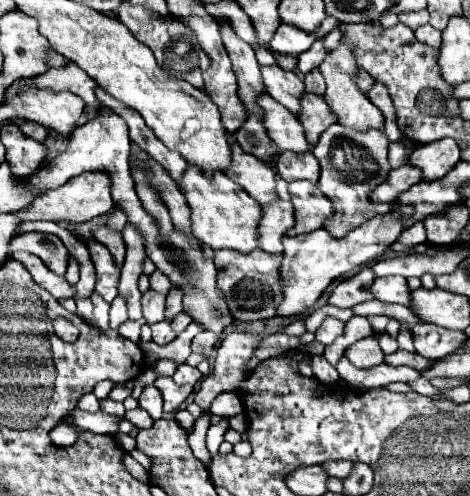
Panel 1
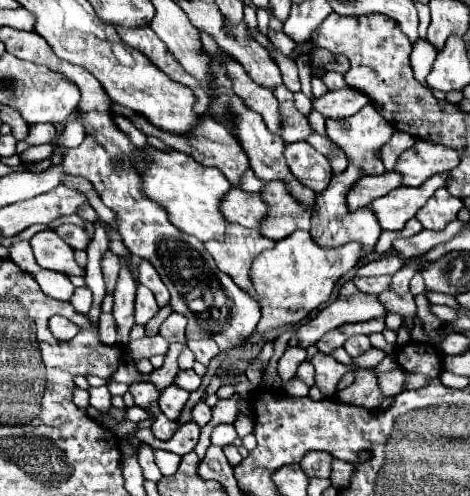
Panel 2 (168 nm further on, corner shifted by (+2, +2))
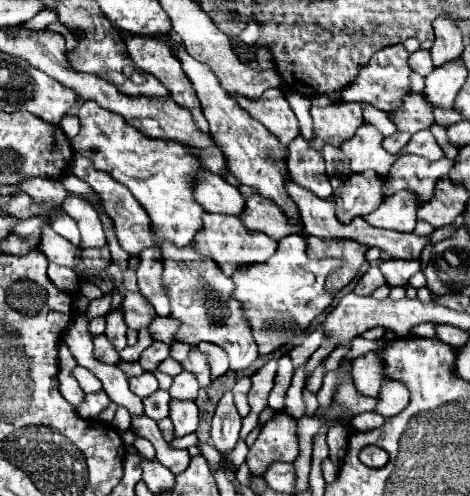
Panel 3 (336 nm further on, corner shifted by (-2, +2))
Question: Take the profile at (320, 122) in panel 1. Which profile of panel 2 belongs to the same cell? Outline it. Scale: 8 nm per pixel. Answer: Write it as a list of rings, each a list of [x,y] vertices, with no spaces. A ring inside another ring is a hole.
[[[284,85],[276,87],[274,91],[278,103],[280,103],[280,113],[282,113],[282,119],[284,119],[284,135],[282,139],[286,143],[294,143],[294,141],[306,141],[308,135],[312,133],[312,127],[308,123],[308,117],[302,115],[298,109],[296,109],[296,103],[294,103],[294,95],[290,89],[286,89]]]

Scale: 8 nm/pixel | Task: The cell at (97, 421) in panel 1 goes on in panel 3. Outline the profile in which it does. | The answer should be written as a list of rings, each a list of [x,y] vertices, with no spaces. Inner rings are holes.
[[[158,389],[154,395],[150,395],[150,397],[144,399],[144,411],[146,411],[146,415],[150,419],[160,421],[160,419],[168,417],[168,403],[170,403],[168,391]]]

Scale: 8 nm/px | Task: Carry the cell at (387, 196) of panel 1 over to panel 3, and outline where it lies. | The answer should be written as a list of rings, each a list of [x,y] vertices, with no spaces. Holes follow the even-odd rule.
[[[374,171],[351,172],[350,177],[334,191],[336,217],[340,223],[348,225],[354,217],[372,213],[382,199],[382,179],[376,177]]]

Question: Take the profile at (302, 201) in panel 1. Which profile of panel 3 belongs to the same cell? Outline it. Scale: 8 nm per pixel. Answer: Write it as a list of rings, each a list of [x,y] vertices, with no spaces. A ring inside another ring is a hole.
[[[240,185],[238,191],[244,195],[244,201],[246,201],[240,219],[248,229],[266,233],[276,241],[300,231],[300,225],[290,225],[284,211],[280,211],[280,207],[270,199],[256,195],[256,191],[244,185]]]

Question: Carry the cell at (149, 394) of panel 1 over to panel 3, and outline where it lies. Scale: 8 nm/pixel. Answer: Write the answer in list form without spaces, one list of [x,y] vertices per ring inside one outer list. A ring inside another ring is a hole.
[[[142,373],[138,377],[130,377],[128,381],[130,381],[130,387],[132,387],[132,393],[142,397],[142,399],[152,395],[158,389],[158,381],[156,381],[154,373]]]

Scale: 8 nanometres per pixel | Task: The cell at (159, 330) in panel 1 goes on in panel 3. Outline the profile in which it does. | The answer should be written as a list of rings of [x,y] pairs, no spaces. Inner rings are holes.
[[[154,341],[148,349],[142,351],[142,355],[140,355],[140,367],[144,371],[154,371],[166,357],[168,357],[168,345]]]

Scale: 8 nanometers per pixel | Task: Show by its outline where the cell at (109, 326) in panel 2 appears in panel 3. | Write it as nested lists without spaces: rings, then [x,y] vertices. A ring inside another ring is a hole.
[[[104,335],[94,337],[94,357],[108,365],[116,365],[120,361],[116,349],[112,347],[112,343],[108,343],[108,339],[104,339]]]

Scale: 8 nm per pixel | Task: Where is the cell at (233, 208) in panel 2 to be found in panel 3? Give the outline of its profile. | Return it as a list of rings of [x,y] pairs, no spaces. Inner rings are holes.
[[[200,169],[194,177],[194,199],[208,213],[240,215],[244,209],[244,197],[238,189],[226,183],[220,175]]]

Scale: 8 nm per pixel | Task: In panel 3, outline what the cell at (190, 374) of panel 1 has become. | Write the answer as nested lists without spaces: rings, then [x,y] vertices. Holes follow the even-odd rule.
[[[182,371],[180,375],[174,377],[174,383],[170,387],[170,397],[172,399],[184,399],[184,401],[194,401],[196,395],[198,395],[198,383],[196,383],[196,377],[188,371]]]

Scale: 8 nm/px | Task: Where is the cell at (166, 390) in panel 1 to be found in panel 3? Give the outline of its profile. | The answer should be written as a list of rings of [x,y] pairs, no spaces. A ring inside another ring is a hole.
[[[172,401],[170,419],[174,423],[174,437],[184,437],[198,429],[198,407],[194,401]]]

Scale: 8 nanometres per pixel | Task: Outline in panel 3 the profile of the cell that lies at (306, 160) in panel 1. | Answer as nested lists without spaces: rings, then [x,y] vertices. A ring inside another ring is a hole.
[[[298,135],[294,141],[288,145],[290,149],[290,157],[288,157],[288,169],[290,169],[290,179],[312,191],[314,195],[322,197],[322,199],[330,199],[332,197],[332,187],[330,187],[330,179],[324,171],[324,159],[318,151],[312,151],[312,147],[308,145],[308,141]]]

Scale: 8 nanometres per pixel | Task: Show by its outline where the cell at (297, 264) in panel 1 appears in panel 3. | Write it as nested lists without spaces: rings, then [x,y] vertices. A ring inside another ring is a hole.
[[[286,235],[280,239],[272,259],[236,269],[232,281],[232,297],[242,305],[244,319],[252,329],[260,355],[270,355],[292,343],[292,339],[308,331],[310,323],[332,303],[332,295],[324,287],[326,279],[310,275],[310,257],[306,255],[306,239],[302,235]],[[280,325],[284,325],[284,329],[280,329]]]

